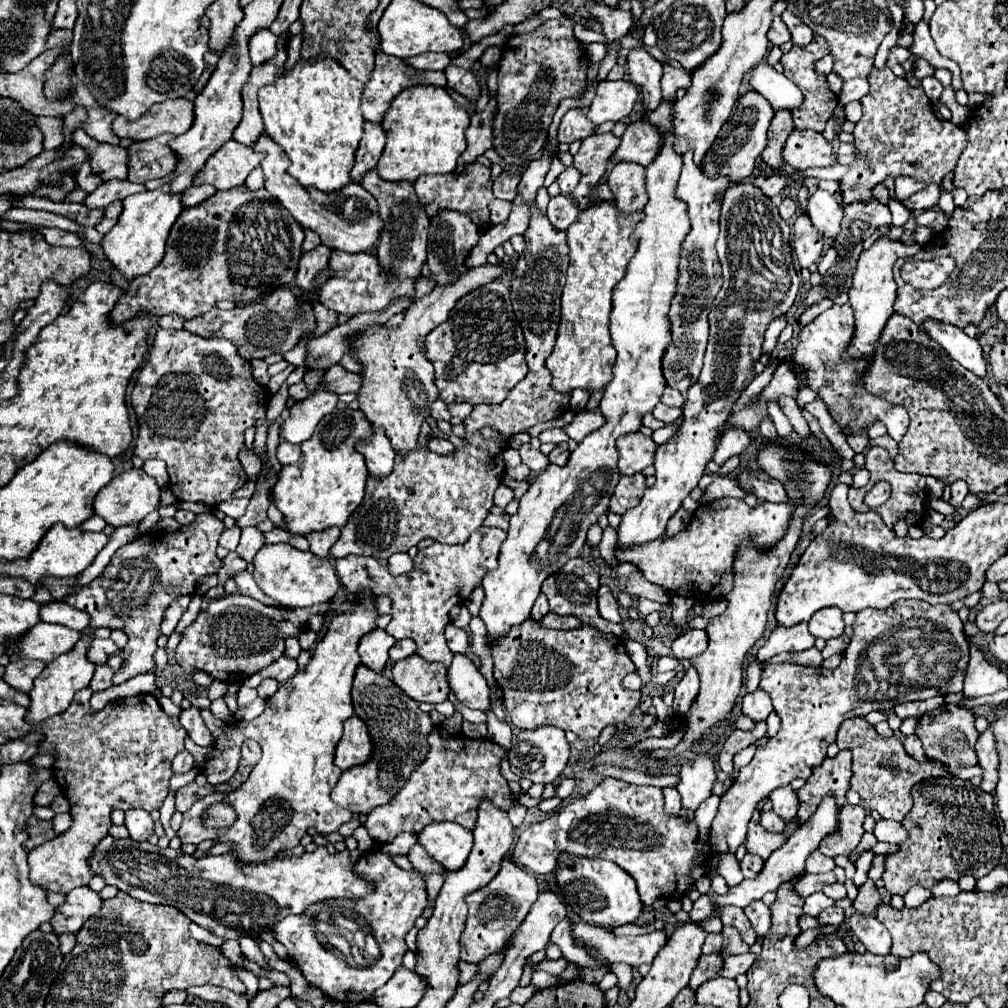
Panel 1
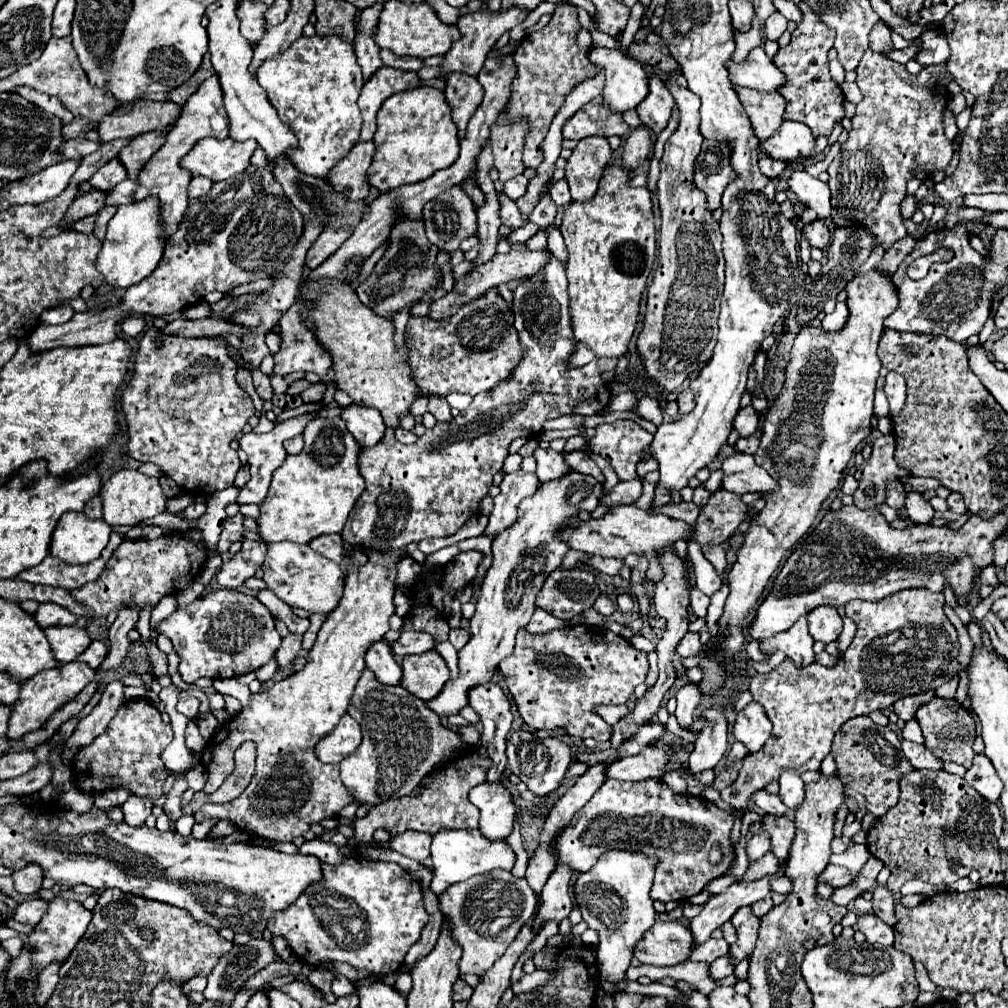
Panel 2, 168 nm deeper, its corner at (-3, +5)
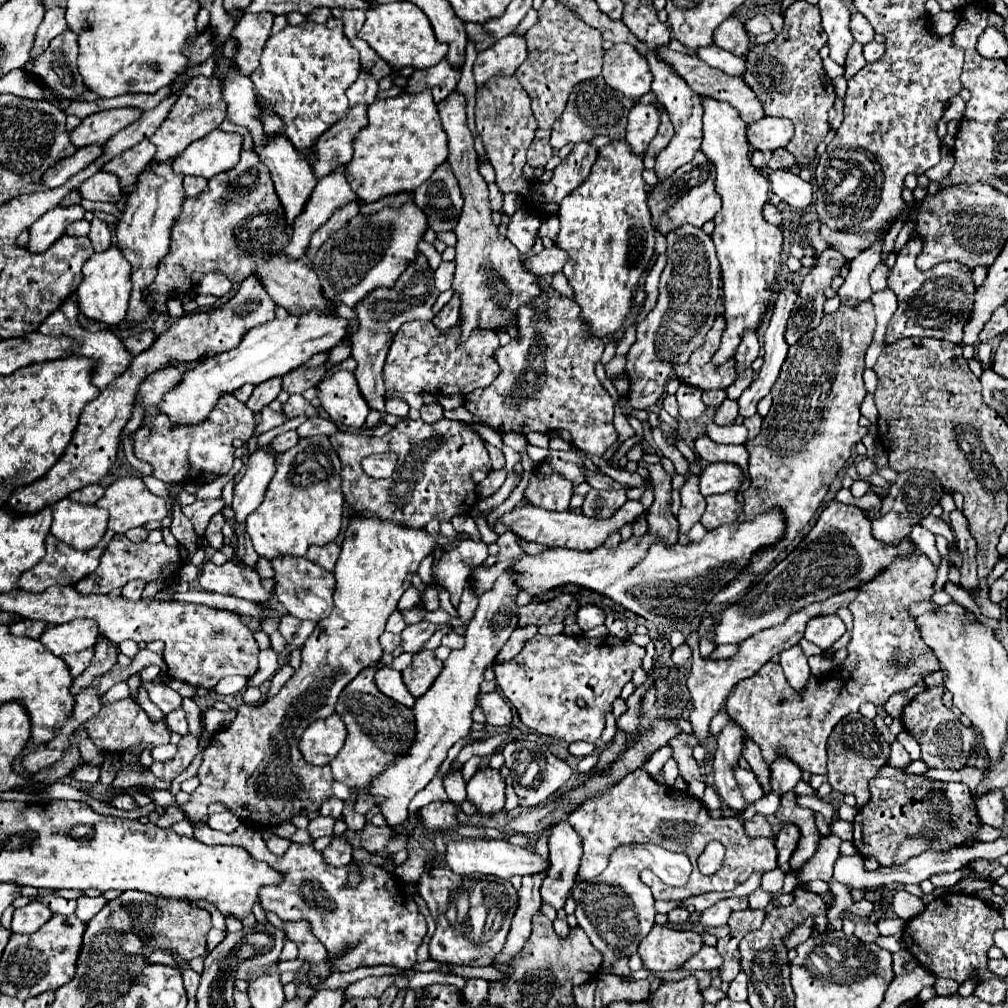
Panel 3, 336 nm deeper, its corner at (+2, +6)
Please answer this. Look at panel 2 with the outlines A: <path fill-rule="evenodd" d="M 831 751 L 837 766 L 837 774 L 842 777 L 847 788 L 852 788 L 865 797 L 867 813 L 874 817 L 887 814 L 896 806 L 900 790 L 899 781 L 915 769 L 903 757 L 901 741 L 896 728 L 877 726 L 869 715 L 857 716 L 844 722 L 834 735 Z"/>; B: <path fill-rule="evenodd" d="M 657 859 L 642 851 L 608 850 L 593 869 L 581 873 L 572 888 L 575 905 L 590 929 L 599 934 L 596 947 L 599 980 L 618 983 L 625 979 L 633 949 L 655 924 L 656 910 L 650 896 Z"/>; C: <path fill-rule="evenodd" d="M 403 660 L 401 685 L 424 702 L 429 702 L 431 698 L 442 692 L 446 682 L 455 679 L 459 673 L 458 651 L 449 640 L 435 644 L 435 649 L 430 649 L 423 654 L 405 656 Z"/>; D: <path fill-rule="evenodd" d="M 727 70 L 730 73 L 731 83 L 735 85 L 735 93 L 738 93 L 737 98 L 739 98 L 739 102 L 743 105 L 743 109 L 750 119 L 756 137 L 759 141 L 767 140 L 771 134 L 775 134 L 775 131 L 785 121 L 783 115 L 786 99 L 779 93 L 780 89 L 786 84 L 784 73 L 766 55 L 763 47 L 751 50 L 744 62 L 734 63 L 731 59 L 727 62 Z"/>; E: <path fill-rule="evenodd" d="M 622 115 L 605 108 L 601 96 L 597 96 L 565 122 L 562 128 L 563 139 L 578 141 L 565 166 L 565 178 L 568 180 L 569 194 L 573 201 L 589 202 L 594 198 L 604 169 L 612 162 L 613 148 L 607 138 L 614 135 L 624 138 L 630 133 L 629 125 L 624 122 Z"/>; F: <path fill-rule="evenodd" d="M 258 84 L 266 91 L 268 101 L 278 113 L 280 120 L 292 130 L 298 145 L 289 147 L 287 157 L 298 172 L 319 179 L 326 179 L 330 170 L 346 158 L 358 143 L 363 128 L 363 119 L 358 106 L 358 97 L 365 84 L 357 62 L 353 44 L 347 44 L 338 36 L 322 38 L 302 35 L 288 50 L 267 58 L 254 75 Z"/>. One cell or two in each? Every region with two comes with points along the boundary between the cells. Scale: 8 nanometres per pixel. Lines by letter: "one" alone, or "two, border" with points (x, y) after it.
A: one
B: one
C: two, border (435, 648), (449, 669), (450, 679)
D: two, border (735, 86), (757, 89), (778, 92)
E: two, border (606, 139), (602, 135), (589, 135), (582, 137), (578, 141)
F: one

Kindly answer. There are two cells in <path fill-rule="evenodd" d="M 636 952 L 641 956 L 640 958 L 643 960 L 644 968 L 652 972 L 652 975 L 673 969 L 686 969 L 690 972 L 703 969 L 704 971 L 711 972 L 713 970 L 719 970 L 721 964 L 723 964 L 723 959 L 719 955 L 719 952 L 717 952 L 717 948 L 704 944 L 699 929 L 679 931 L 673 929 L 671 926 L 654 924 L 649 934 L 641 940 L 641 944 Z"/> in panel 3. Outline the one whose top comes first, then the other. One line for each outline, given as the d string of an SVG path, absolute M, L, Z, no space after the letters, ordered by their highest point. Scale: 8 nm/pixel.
M657 925L641 940L637 954L643 960L645 969L655 973L679 970L689 958L703 948L701 931L673 929L671 926Z
M704 944L703 948L693 955L693 957L689 958L689 960L682 965L681 969L686 969L690 972L703 969L704 971L711 972L713 970L719 970L721 964L723 964L723 959L721 955L719 955L719 952L717 952L717 948Z

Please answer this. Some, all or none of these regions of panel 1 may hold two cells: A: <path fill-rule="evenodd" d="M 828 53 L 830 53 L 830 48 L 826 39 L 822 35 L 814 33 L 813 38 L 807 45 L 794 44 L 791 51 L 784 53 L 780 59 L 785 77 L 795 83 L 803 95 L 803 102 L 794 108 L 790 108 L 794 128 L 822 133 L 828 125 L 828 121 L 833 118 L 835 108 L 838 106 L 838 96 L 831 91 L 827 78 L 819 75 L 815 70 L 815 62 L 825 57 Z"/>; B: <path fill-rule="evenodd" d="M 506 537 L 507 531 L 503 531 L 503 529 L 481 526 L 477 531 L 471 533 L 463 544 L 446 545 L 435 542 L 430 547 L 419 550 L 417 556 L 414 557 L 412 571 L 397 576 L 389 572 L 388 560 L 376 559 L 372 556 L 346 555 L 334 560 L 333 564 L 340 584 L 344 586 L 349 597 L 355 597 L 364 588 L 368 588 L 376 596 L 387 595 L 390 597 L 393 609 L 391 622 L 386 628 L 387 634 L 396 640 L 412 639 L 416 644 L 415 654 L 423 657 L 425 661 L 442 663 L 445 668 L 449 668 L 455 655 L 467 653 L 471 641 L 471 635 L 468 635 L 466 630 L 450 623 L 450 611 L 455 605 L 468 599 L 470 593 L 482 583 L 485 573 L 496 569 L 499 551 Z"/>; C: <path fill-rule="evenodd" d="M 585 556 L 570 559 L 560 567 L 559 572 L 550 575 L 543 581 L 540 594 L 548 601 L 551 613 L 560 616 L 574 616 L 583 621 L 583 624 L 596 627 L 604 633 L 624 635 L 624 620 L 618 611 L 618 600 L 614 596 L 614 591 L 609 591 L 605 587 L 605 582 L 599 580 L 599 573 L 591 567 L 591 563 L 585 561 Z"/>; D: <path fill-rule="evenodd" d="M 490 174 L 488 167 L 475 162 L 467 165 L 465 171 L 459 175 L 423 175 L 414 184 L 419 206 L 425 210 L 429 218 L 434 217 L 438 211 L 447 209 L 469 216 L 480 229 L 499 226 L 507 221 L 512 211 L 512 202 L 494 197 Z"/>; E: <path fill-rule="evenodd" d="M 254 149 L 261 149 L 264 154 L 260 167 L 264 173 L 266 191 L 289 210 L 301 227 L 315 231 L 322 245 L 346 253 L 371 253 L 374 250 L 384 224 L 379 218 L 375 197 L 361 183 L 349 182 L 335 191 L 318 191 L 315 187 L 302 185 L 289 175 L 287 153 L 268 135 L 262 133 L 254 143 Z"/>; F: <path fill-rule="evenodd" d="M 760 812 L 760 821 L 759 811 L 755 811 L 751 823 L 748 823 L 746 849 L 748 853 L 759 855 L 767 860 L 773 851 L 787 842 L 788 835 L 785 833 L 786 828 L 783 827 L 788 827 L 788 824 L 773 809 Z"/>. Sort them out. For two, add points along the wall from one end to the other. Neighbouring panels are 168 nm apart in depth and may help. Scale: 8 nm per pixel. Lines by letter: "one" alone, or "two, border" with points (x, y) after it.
A: one
B: two, border (449, 621), (444, 629), (444, 637), (447, 648), (453, 656)
C: two, border (602, 582), (596, 590), (597, 612), (610, 622), (622, 624)
D: two, border (496, 198), (488, 205), (489, 225)
E: one
F: two, border (760, 821), (760, 824), (767, 831), (784, 832)

